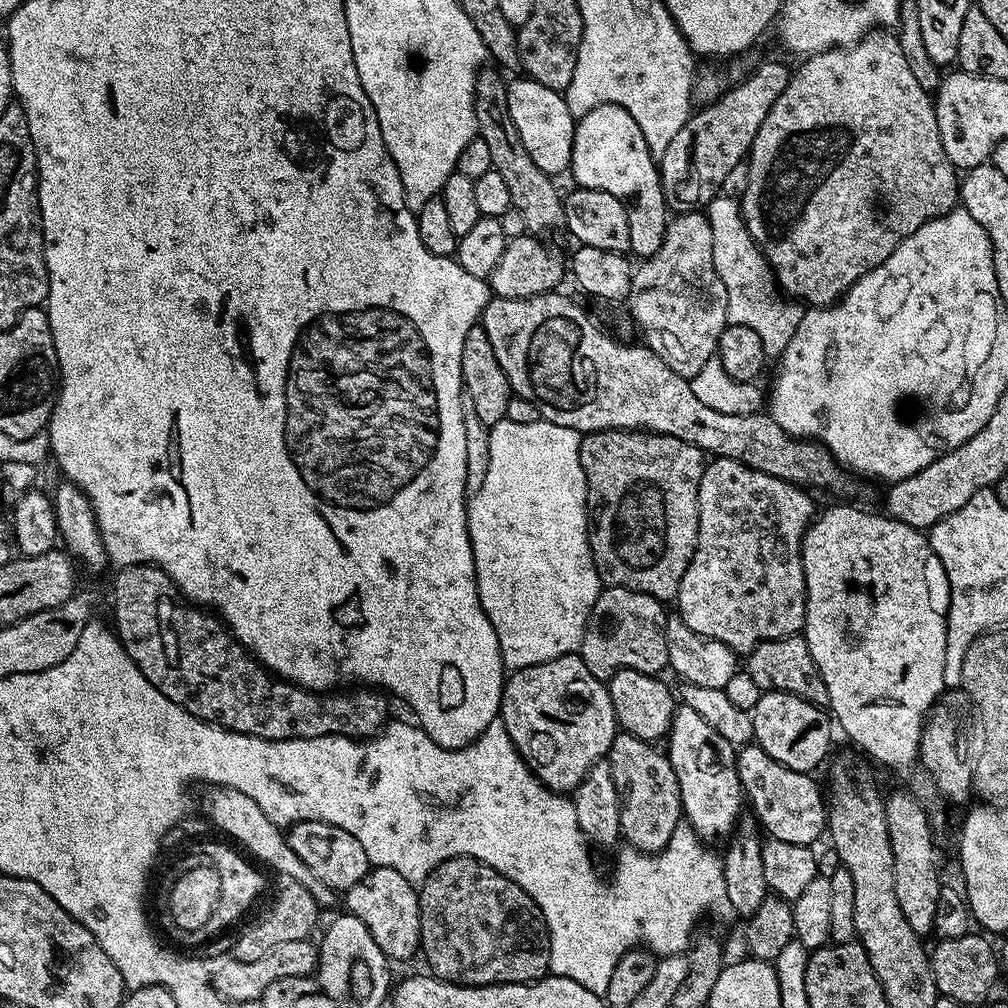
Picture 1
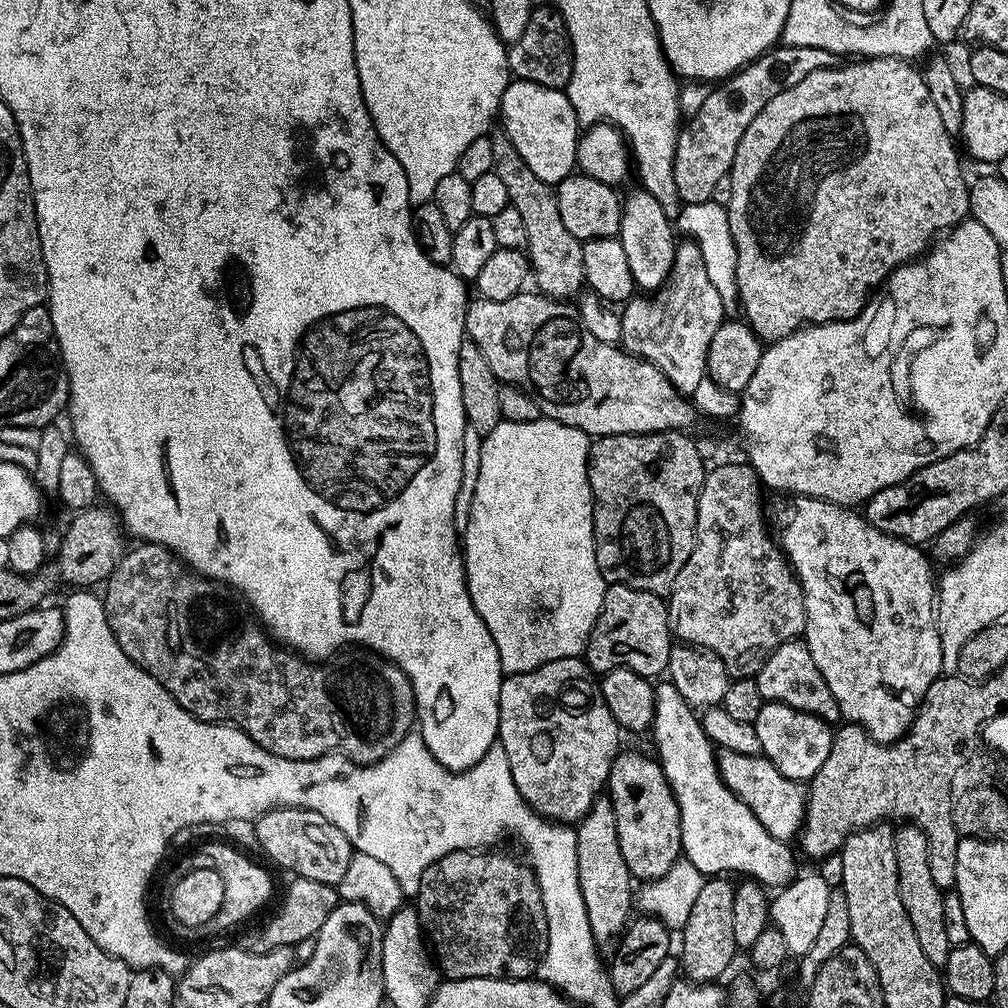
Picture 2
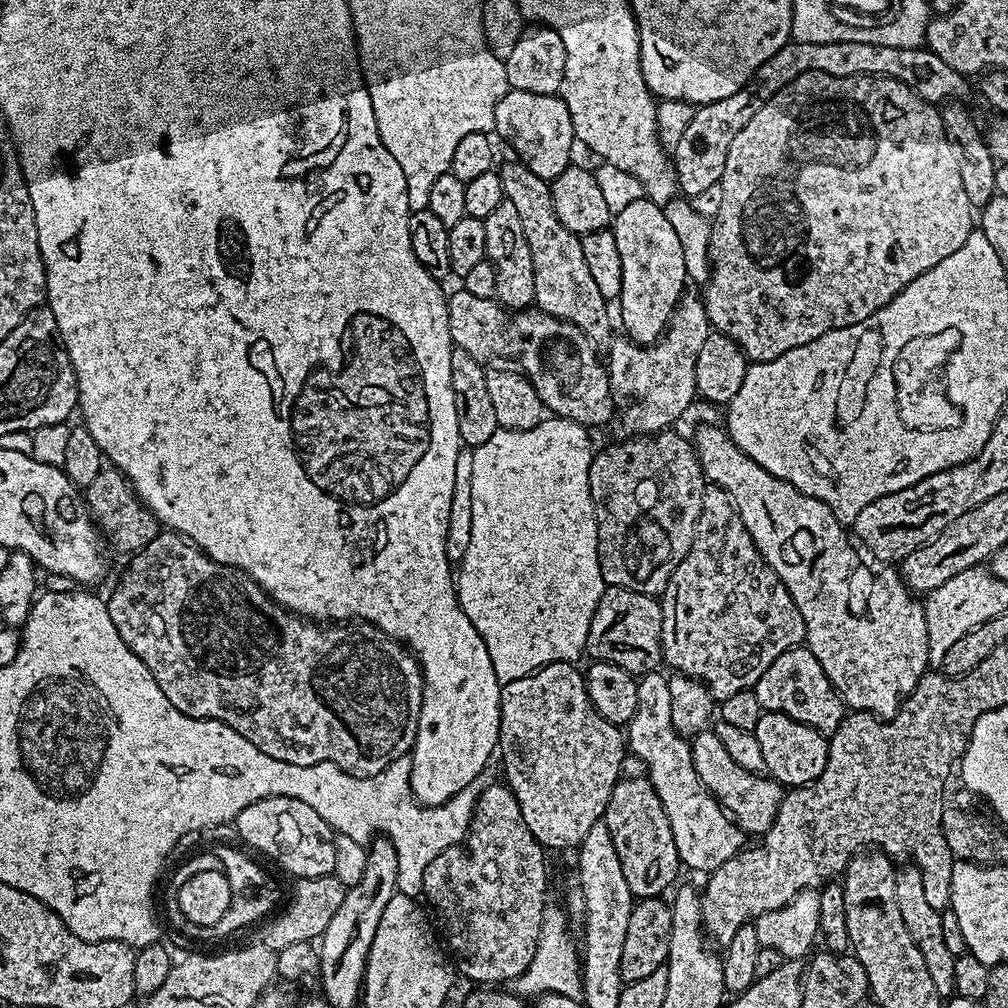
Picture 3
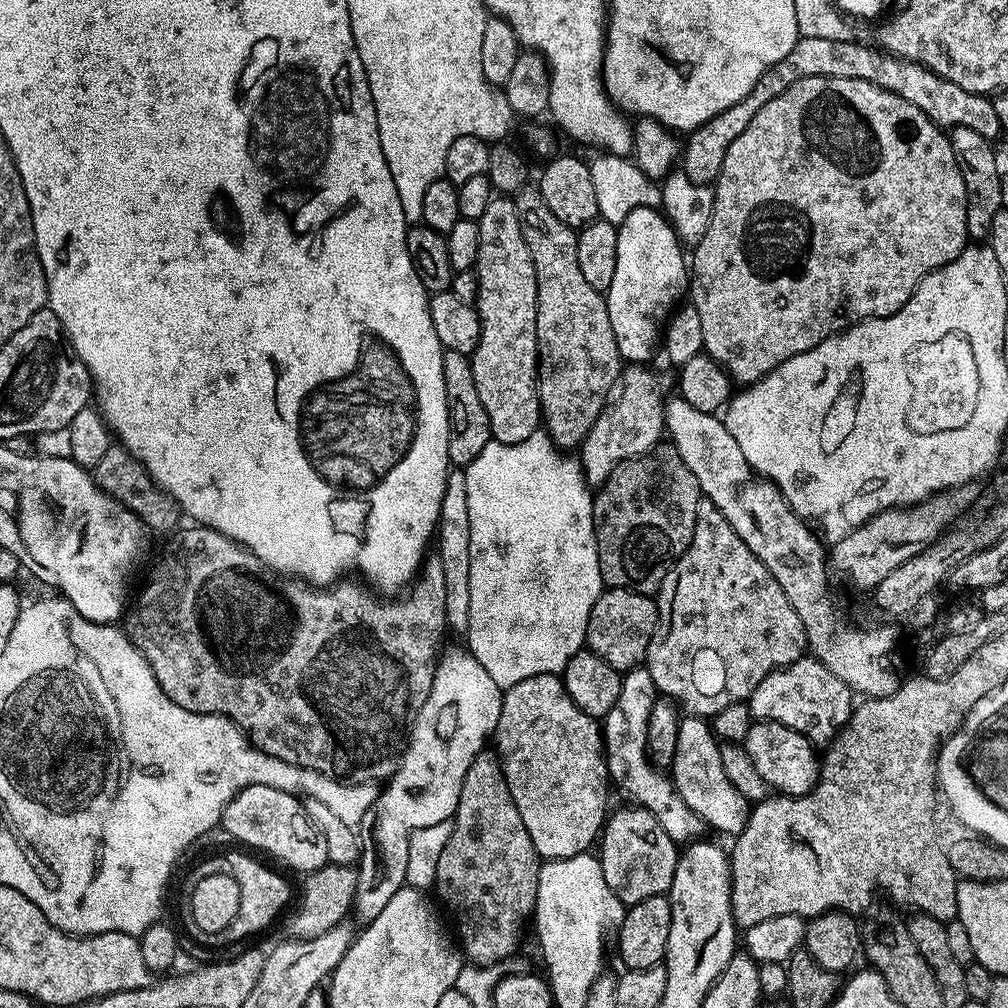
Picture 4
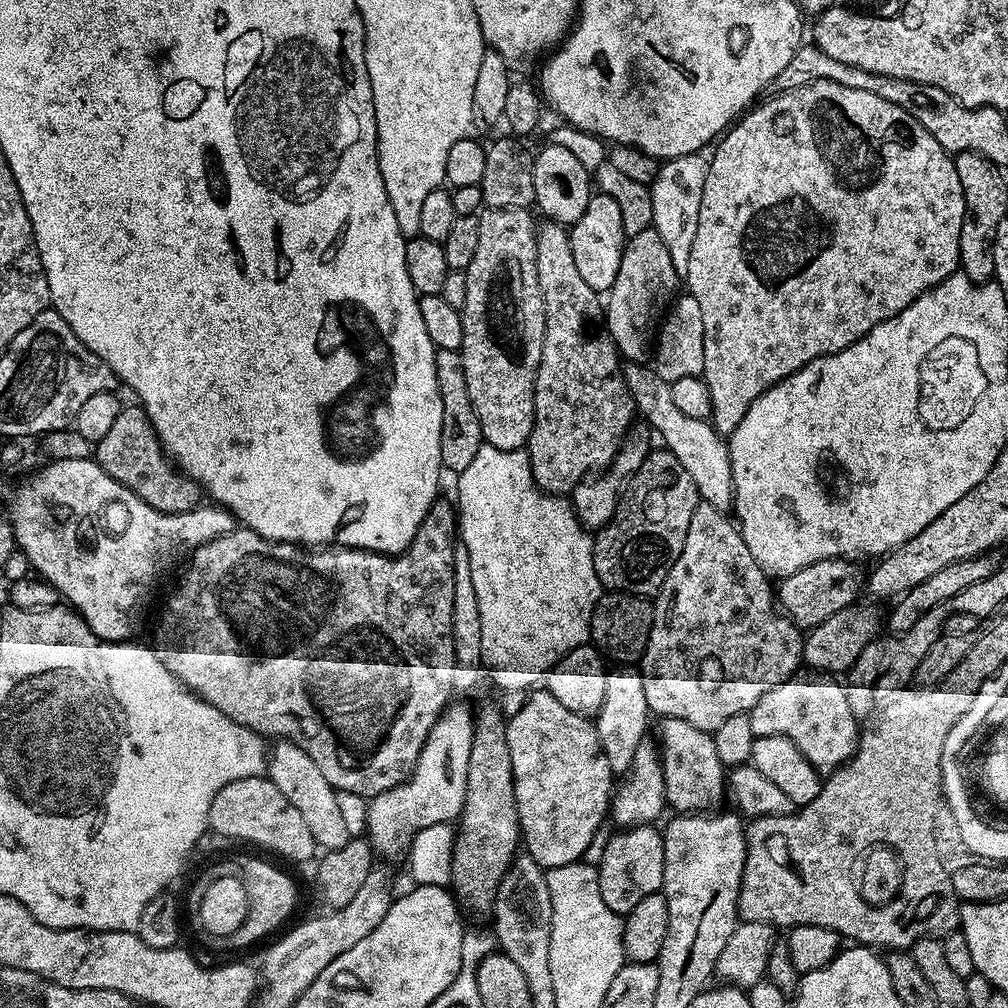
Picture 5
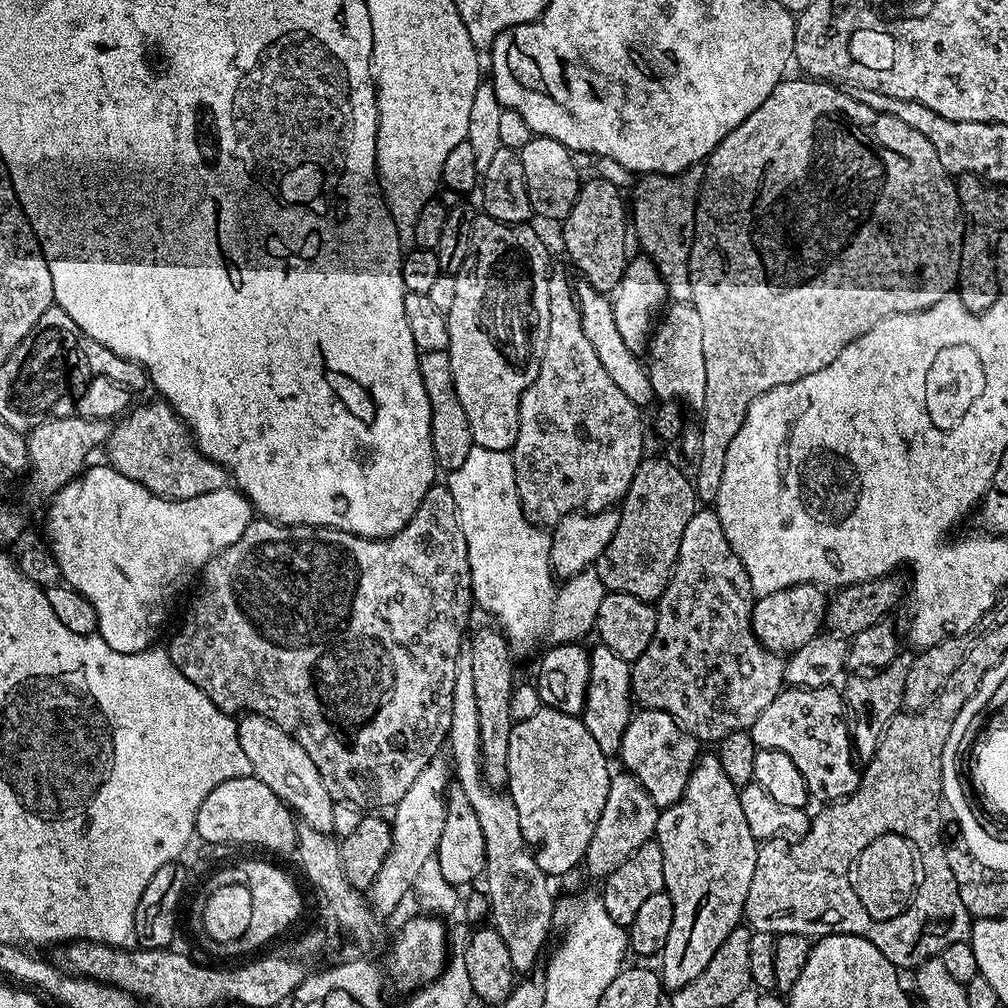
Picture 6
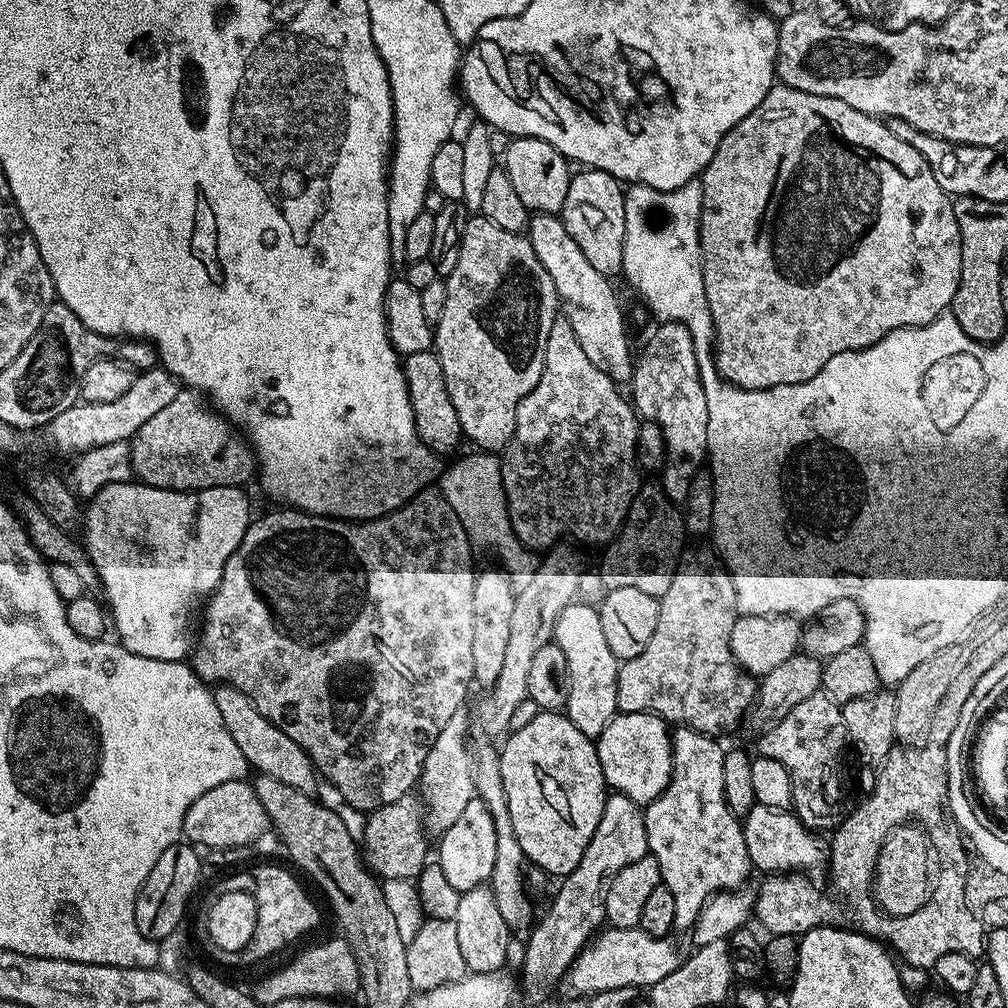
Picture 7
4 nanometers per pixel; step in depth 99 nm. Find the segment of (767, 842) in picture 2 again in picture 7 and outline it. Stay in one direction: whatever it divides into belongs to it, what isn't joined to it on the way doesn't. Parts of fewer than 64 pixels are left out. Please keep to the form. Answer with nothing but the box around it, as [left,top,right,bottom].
[554,602,620,737]

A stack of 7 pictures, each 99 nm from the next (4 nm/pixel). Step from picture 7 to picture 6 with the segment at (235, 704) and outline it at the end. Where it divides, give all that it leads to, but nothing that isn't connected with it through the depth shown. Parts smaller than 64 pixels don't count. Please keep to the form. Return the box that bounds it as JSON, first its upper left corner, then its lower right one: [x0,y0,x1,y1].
[236,715,336,833]

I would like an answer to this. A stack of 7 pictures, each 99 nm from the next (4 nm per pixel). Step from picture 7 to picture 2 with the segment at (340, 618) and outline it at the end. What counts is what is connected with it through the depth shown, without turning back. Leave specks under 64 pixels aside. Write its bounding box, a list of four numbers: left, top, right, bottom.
[102,542,417,764]

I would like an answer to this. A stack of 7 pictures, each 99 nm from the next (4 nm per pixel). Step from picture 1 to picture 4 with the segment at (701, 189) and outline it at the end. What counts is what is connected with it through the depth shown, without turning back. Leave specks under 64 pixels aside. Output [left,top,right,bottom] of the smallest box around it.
[682,36,1001,185]

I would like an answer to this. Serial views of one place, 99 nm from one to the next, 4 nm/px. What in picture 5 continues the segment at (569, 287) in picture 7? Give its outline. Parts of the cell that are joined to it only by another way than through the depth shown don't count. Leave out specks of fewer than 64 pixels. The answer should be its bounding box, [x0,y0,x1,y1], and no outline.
[622,362,734,510]

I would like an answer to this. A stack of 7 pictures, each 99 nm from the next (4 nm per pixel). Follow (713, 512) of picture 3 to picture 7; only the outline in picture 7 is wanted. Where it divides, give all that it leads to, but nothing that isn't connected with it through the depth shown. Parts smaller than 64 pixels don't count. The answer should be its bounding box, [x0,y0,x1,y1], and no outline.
[616,552,758,738]

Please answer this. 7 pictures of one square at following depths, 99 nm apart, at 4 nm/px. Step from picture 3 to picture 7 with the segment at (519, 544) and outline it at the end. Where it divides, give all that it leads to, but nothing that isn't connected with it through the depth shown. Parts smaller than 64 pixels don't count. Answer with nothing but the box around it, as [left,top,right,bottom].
[439,454,518,552]

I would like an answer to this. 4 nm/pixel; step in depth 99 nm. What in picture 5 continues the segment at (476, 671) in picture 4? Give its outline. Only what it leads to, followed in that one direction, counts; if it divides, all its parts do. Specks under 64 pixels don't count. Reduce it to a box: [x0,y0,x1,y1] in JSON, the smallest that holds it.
[366,703,476,860]

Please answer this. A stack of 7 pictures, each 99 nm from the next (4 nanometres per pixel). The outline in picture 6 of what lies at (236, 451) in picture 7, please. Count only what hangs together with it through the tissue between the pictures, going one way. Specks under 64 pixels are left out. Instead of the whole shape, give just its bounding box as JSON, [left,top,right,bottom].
[106,403,230,500]

